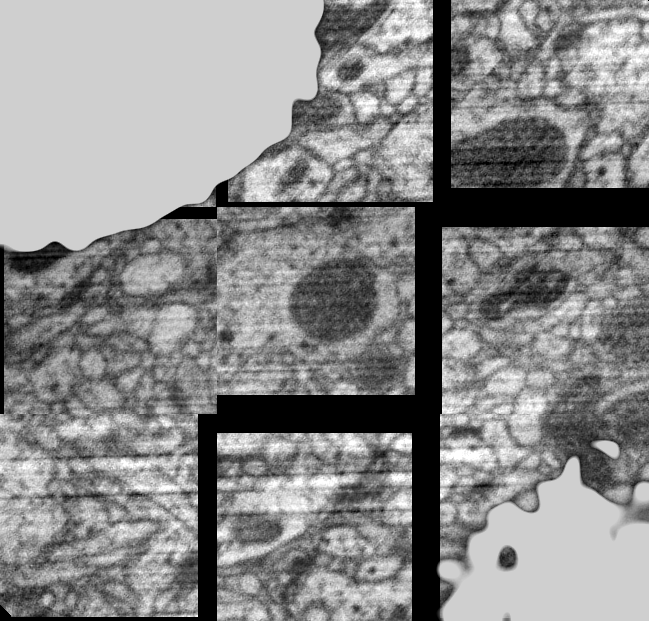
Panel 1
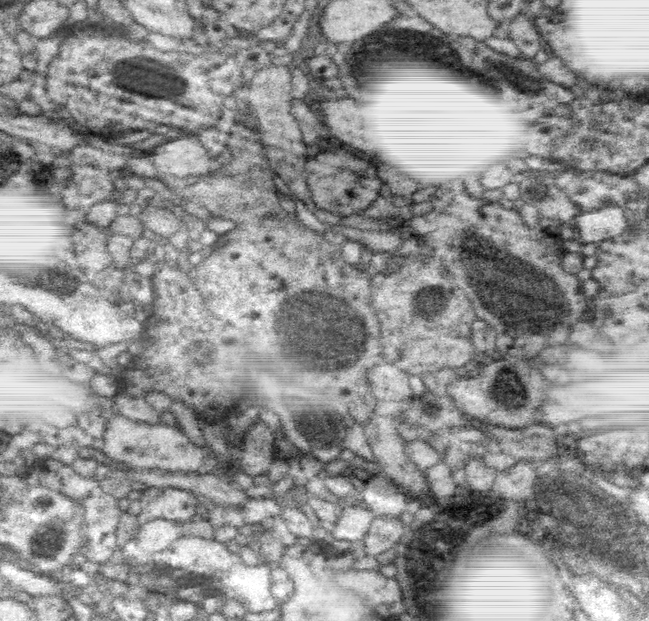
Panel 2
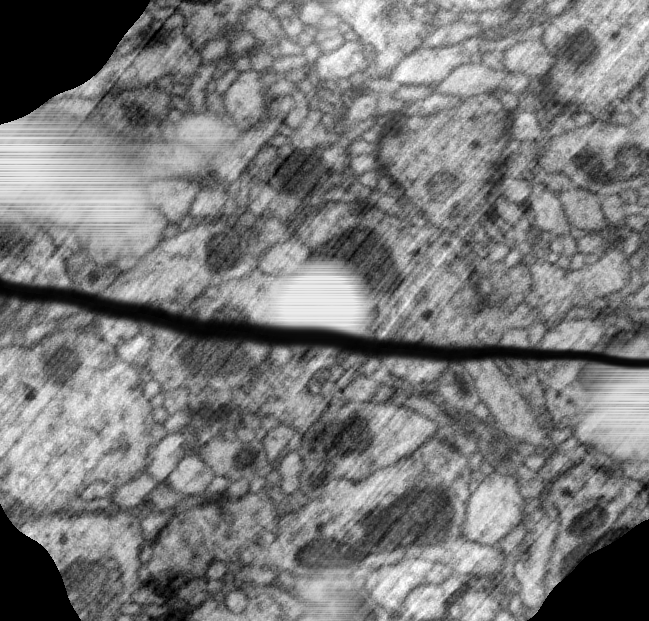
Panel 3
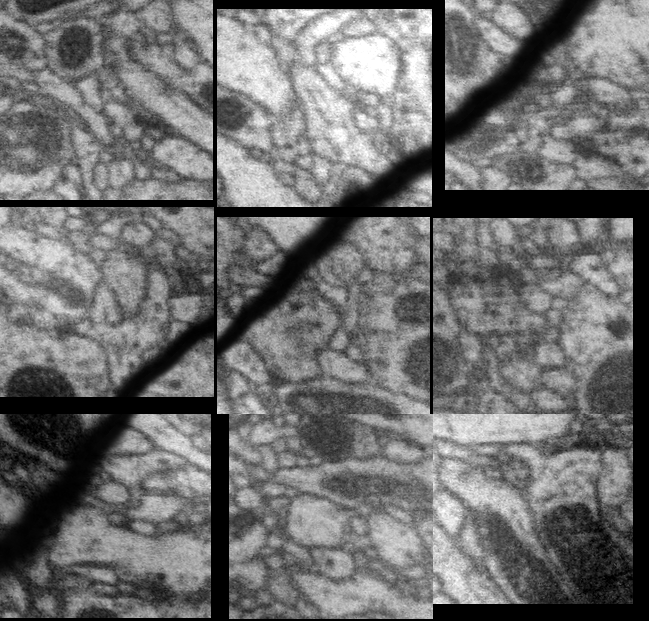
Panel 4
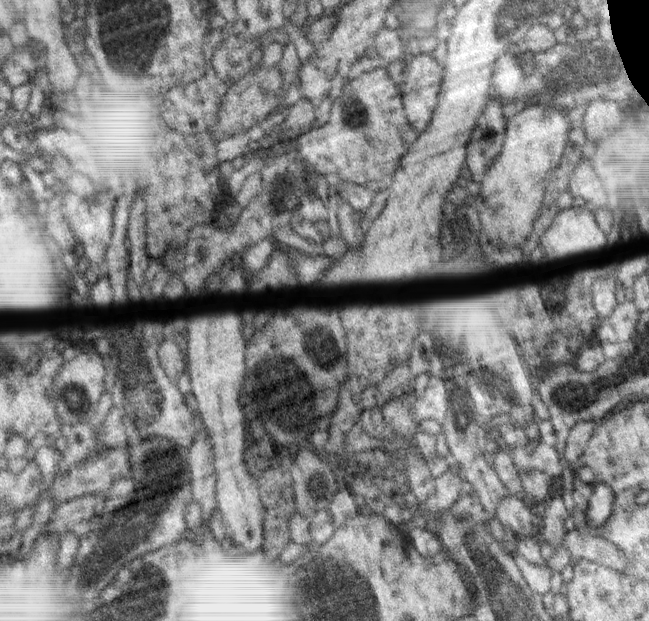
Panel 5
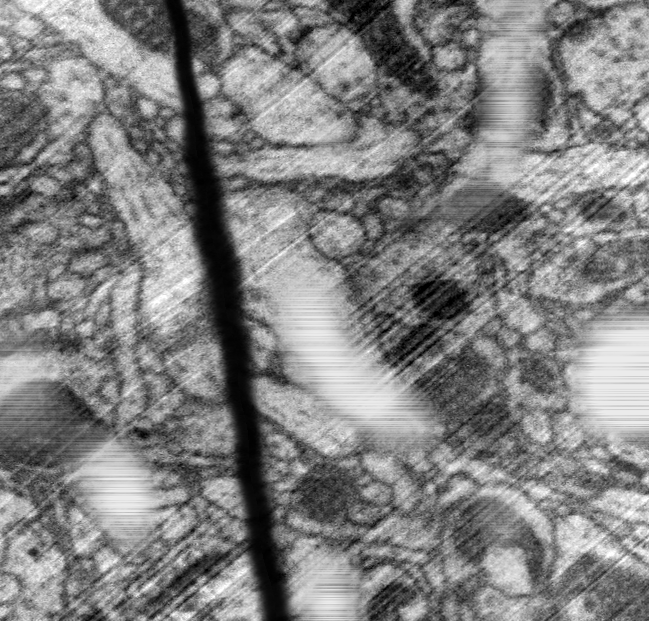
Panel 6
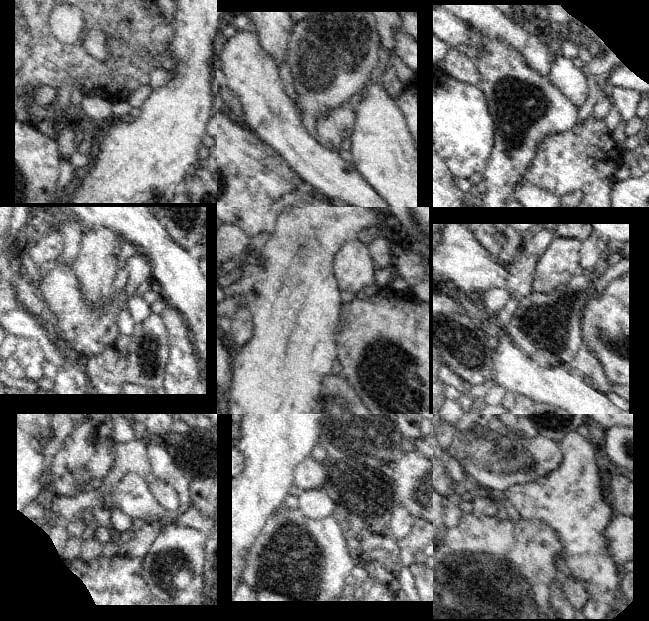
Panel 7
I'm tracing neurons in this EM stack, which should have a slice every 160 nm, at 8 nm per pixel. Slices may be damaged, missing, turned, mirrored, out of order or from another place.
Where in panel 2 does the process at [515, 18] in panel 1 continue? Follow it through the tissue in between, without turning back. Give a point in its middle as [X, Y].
[598, 225]

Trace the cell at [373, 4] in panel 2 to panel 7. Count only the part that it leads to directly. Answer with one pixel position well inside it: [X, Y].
[460, 125]

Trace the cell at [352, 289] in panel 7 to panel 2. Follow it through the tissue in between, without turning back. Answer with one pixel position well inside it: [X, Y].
[341, 184]

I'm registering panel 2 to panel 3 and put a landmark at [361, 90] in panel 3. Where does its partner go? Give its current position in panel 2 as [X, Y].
[228, 471]

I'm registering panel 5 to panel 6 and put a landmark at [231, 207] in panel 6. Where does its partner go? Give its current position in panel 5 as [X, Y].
[411, 199]

